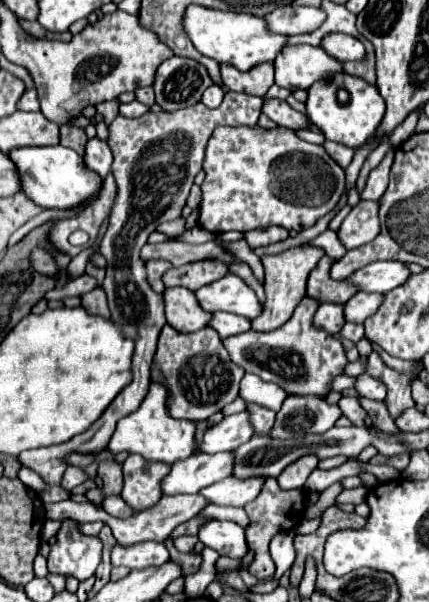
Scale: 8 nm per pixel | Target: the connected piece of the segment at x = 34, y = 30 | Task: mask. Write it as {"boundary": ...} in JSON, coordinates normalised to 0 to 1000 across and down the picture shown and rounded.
{"boundary":[[[42,32],[42,38],[51,42],[51,48],[56,48],[61,55],[70,55],[75,61],[89,61],[89,65],[163,65],[163,61],[168,61],[163,51],[149,51],[149,55],[112,55],[89,35]]]}

